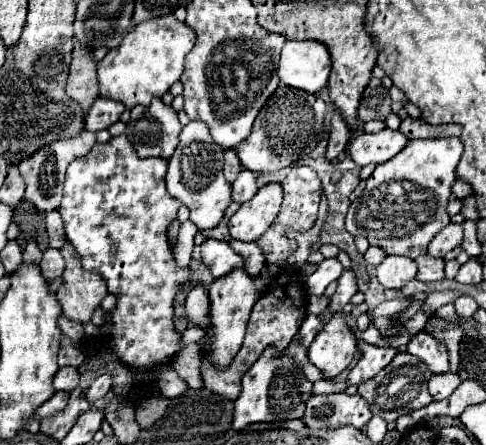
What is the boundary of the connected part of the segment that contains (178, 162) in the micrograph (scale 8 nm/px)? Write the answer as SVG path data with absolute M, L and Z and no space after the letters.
M190 121L180 133L180 143L176 147L176 153L168 161L166 185L172 197L188 205L190 221L202 231L216 227L222 221L226 207L232 203L230 183L224 179L222 165L224 165L224 149L220 149L220 145L212 141L208 127L202 121L200 123Z

